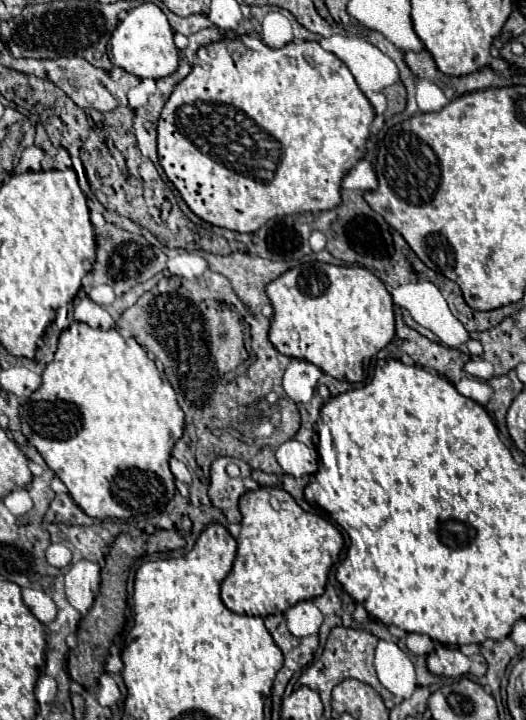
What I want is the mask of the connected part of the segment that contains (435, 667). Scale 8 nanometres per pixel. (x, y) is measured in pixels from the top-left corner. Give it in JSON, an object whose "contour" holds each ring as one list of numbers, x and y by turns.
{"contour":[[437,644,431,654,427,654,427,668,431,674,459,678,459,676,483,676,487,672,487,662,481,654,465,656,457,648,447,648]]}

